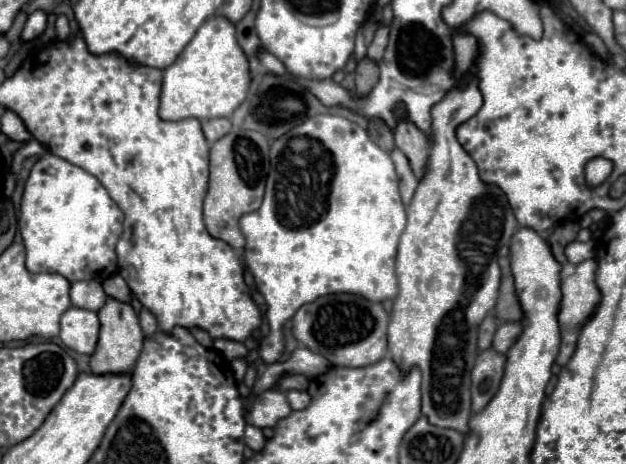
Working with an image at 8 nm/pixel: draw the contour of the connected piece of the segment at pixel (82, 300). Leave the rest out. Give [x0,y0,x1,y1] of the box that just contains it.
[69,280,107,312]

